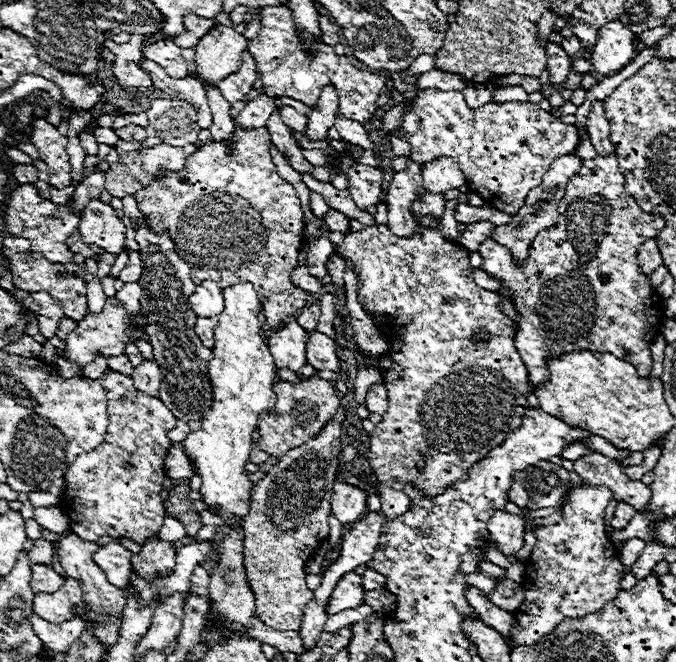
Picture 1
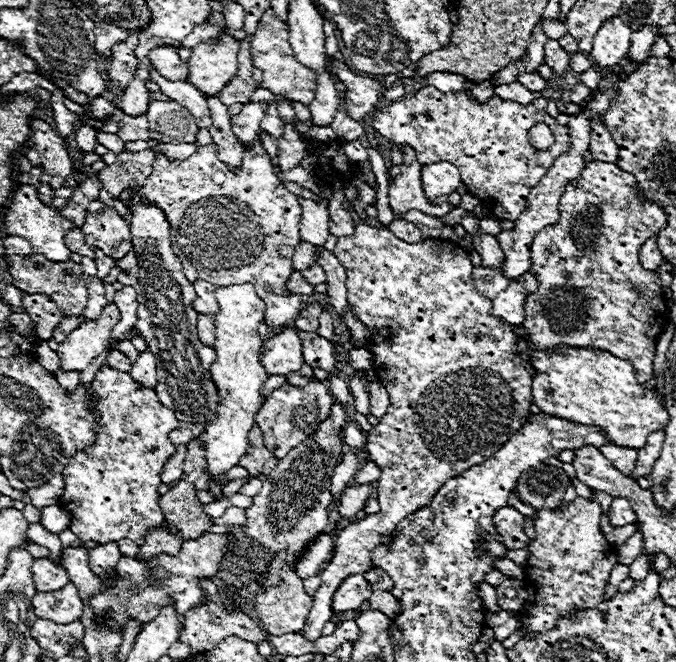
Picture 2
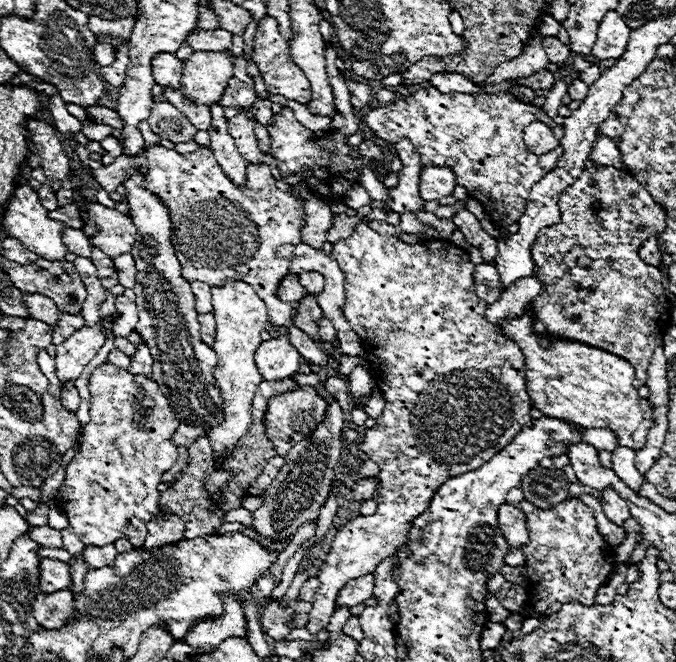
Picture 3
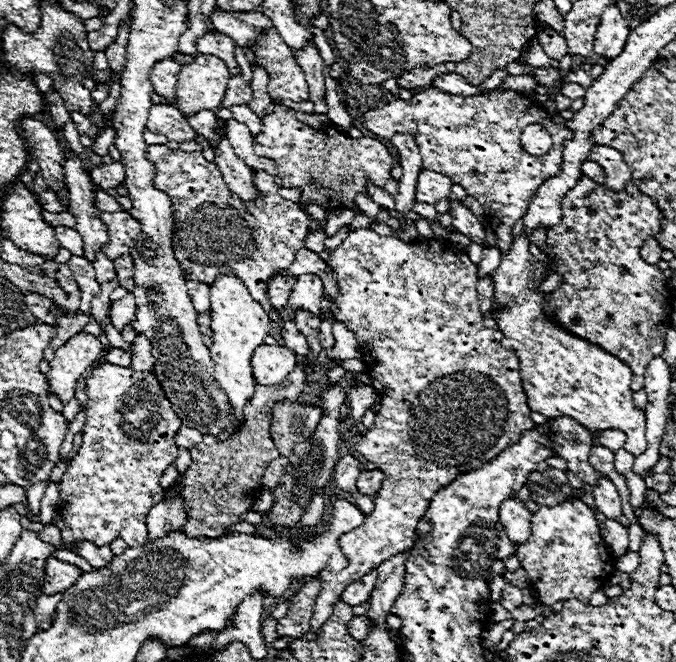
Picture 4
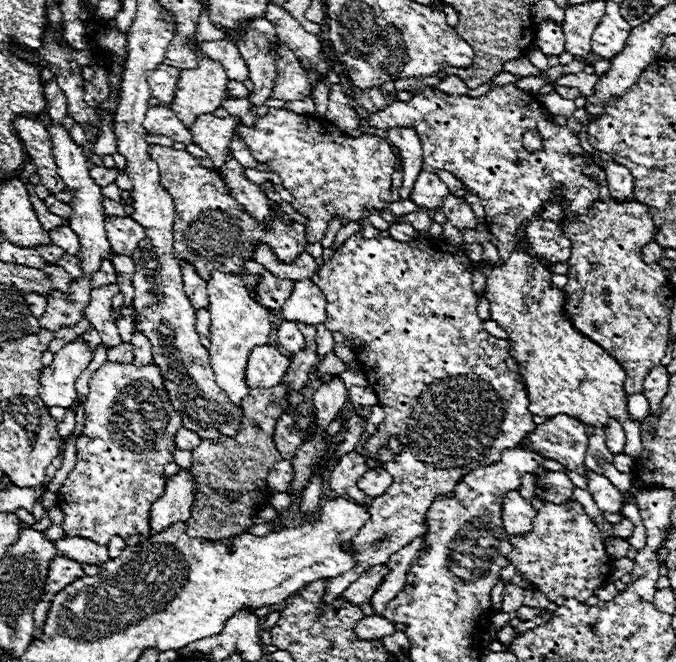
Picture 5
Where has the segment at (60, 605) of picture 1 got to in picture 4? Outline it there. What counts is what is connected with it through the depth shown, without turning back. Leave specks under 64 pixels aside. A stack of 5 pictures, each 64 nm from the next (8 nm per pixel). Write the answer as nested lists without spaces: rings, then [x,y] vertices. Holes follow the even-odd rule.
[[[52,594],[52,596],[40,596],[36,606],[34,606],[34,616],[36,616],[36,622],[38,622],[38,628],[48,628],[50,626],[50,620],[54,616],[54,610],[56,610],[56,604],[62,600],[62,594]]]

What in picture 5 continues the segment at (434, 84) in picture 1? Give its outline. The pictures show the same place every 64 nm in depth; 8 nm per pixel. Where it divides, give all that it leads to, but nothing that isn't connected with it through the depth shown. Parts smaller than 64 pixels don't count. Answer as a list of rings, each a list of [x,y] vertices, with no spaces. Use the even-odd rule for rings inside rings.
[[[450,76],[450,78],[440,80],[436,88],[438,88],[440,92],[448,92],[448,94],[454,94],[454,96],[466,96],[466,94],[468,94],[466,84],[464,84],[460,78],[456,78],[456,76]]]

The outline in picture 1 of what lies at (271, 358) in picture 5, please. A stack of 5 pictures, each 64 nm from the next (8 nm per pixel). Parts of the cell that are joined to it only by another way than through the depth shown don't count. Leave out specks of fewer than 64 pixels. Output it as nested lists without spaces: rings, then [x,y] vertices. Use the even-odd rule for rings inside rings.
[[[288,322],[282,330],[268,338],[268,348],[274,358],[274,366],[298,372],[306,364],[306,330],[296,322]]]

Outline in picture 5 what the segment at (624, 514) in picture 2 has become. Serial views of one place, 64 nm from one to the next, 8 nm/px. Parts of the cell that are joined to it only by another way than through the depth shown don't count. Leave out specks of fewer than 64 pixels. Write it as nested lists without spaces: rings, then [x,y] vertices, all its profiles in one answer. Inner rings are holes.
[[[586,468],[586,480],[588,480],[588,490],[594,498],[594,502],[598,504],[598,508],[604,512],[620,512],[624,504],[628,504],[632,500],[630,492],[620,492],[606,476],[596,474],[592,470]]]

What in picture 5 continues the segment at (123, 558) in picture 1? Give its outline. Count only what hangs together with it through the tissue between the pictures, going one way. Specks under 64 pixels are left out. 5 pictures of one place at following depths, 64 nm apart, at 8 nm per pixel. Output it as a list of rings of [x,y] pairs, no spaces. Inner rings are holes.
[[[64,536],[56,540],[56,550],[62,556],[68,556],[70,560],[76,560],[80,564],[104,564],[108,560],[108,548],[100,546],[88,538],[80,536]]]

